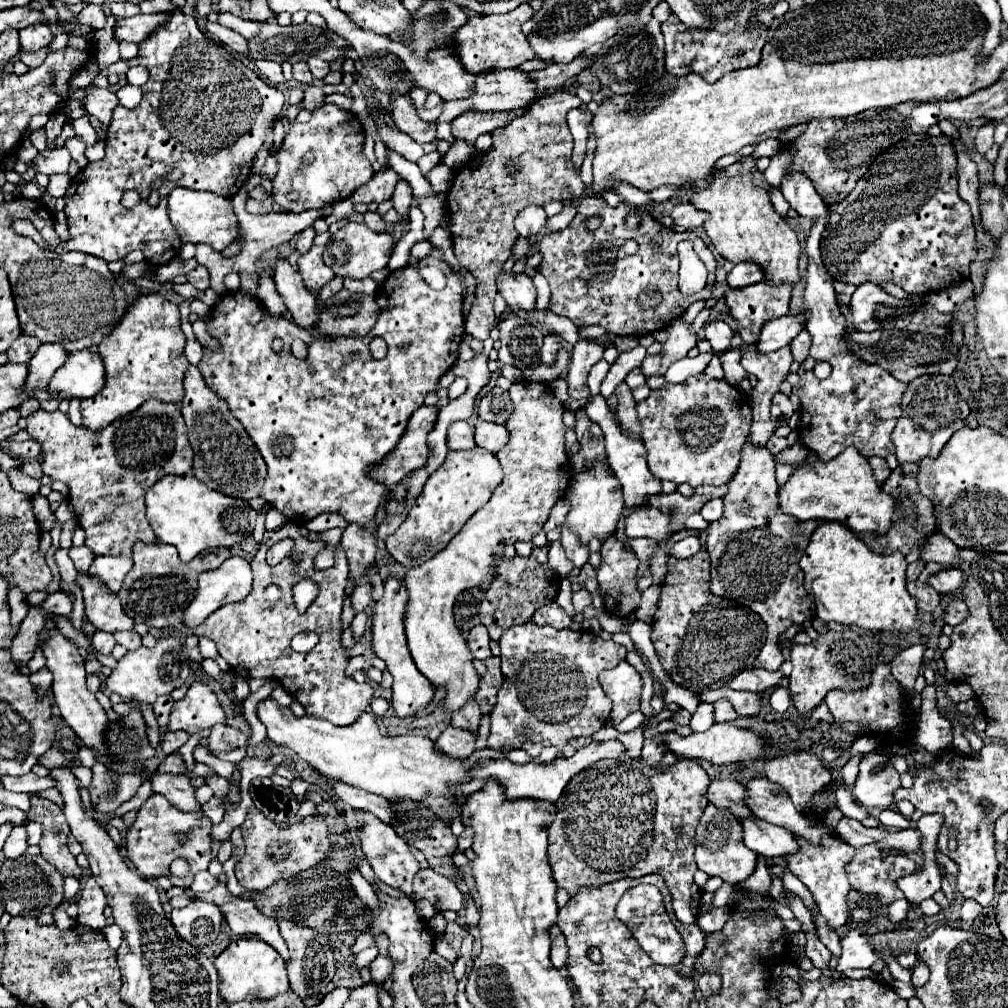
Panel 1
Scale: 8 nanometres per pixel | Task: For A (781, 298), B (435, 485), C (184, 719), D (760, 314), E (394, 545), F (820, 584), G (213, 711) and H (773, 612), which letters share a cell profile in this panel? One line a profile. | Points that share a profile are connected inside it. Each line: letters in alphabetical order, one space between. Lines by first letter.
A D
B E
C G
F
H

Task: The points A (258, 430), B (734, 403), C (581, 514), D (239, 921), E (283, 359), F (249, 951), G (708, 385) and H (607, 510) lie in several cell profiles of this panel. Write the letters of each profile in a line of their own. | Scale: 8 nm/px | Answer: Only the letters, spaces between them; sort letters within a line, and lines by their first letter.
A E
B G
C H
D
F

